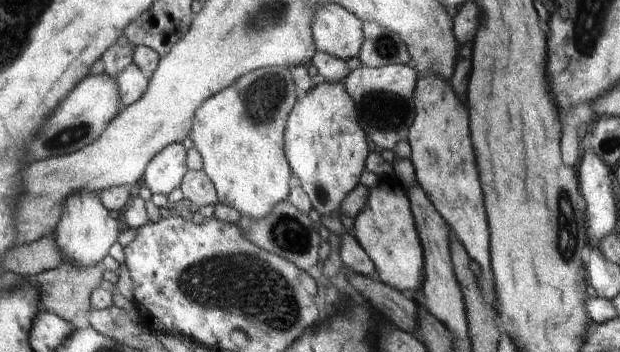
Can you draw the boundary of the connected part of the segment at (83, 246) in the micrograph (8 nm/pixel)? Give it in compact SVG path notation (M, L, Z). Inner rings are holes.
M78 191L71 196L64 208L63 218L56 229L57 242L69 261L78 267L96 267L109 256L111 246L117 243L119 236L127 230L123 216L115 215L105 206L99 194L90 191Z

